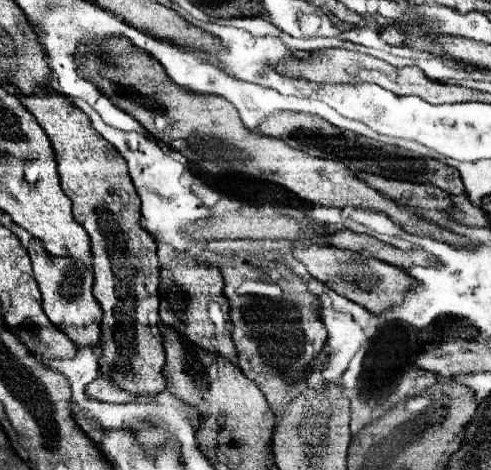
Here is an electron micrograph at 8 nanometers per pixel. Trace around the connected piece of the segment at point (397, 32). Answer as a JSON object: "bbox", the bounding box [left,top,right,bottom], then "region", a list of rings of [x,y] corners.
{"bbox":[380,24,406,46],"region":[[[390,24],[390,26],[386,26],[386,28],[380,30],[380,38],[382,38],[386,44],[390,44],[390,46],[404,46],[404,42],[406,42],[406,32],[404,32],[402,28]]]}

